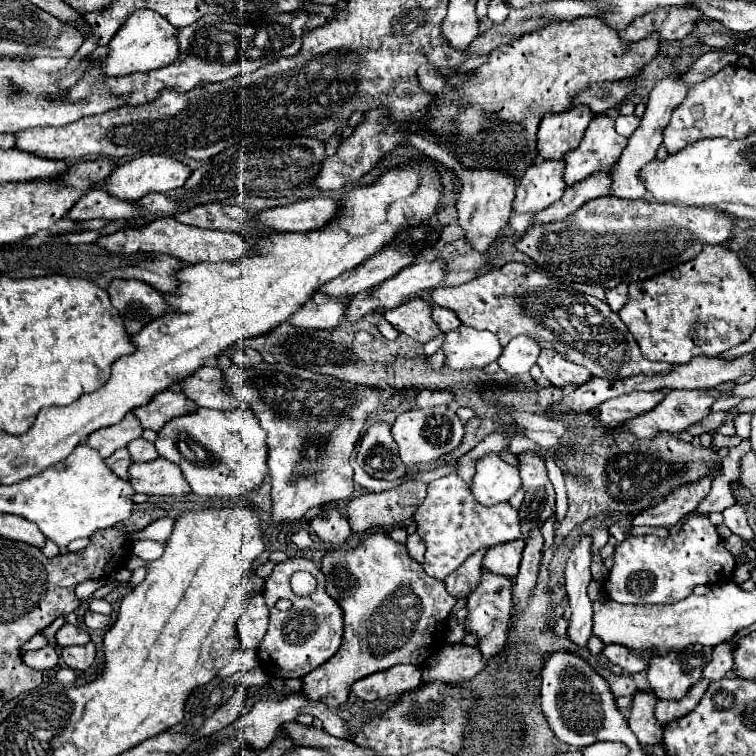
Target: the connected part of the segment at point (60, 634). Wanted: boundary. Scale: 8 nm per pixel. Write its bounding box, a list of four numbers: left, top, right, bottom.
[57,625,91,647]

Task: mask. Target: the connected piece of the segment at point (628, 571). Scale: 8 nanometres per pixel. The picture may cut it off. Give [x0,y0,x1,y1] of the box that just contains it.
[605,517,735,603]

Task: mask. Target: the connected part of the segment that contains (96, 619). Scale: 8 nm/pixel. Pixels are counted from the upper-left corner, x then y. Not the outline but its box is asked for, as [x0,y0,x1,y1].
[85,611,108,629]

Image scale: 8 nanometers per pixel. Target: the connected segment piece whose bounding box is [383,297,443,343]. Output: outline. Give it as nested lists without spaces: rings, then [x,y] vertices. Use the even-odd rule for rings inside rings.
[[[413,297],[409,301],[405,301],[401,307],[385,311],[383,317],[399,333],[405,333],[405,335],[409,335],[411,339],[415,339],[419,343],[427,343],[427,341],[443,335],[443,331],[431,319],[429,303],[423,301],[421,297]]]

